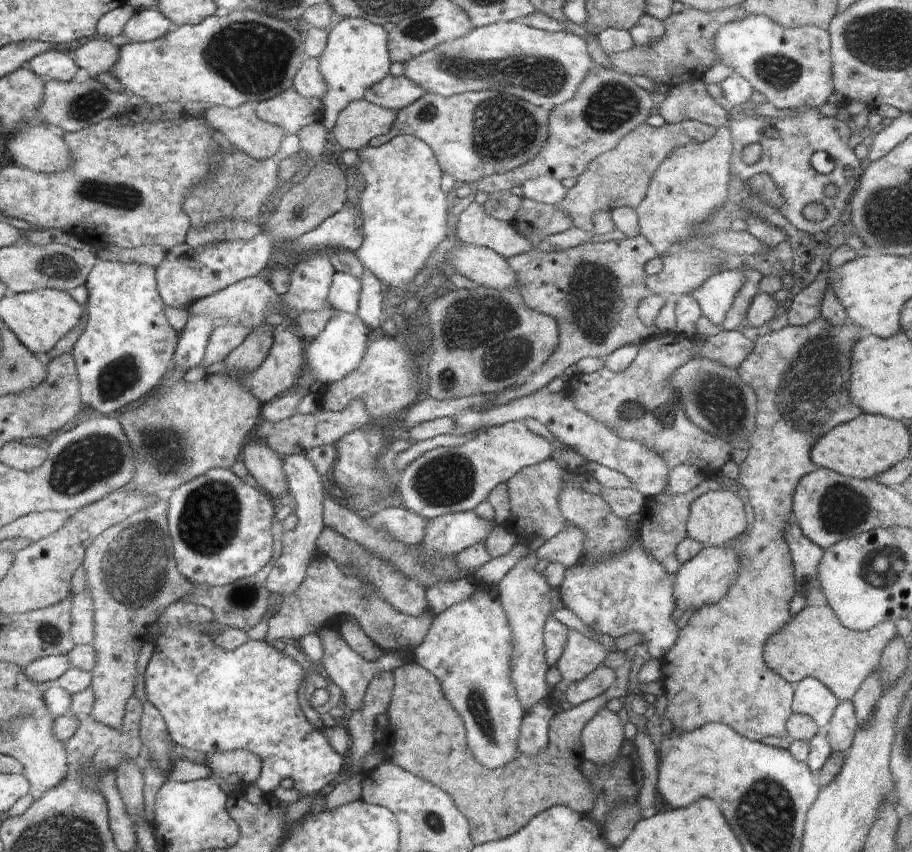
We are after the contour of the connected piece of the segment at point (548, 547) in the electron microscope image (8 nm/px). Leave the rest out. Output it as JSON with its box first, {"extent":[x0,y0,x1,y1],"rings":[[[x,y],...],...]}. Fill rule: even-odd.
{"extent":[535,523,585,569],"rings":[[[568,523],[557,535],[535,550],[539,559],[560,562],[566,569],[579,562],[584,549],[585,534],[575,524]]]}

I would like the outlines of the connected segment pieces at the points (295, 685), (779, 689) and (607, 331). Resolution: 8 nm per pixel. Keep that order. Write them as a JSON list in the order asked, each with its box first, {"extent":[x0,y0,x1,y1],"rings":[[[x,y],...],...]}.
[{"extent":[144,599,342,798],"rings":[[[180,599],[178,602],[165,608],[162,612],[161,619],[162,632],[160,636],[153,642],[154,650],[152,656],[147,664],[144,673],[144,692],[146,692],[146,701],[152,706],[155,706],[164,717],[168,732],[170,733],[171,739],[174,744],[178,746],[186,747],[200,753],[208,754],[210,751],[236,751],[236,750],[247,750],[261,757],[263,766],[261,768],[261,776],[254,784],[262,790],[263,793],[270,793],[279,786],[284,779],[290,779],[294,783],[293,788],[300,792],[301,798],[310,798],[313,793],[319,794],[321,788],[324,788],[332,778],[336,778],[340,774],[340,768],[342,768],[342,758],[330,748],[328,740],[324,738],[322,730],[312,726],[306,716],[302,714],[300,706],[298,706],[298,688],[300,688],[300,682],[302,682],[302,676],[304,676],[304,668],[300,666],[291,657],[286,656],[284,653],[276,650],[266,641],[255,641],[250,639],[243,645],[240,645],[235,649],[224,650],[221,646],[218,646],[210,637],[208,633],[204,633],[200,628],[202,624],[208,624],[212,621],[212,612],[206,606],[194,604],[188,599]]]},{"extent":[660,316,863,741],"rings":[[[821,316],[802,327],[788,326],[776,332],[760,336],[755,341],[755,346],[750,351],[750,354],[737,368],[737,373],[740,375],[740,378],[742,378],[743,382],[750,385],[757,394],[757,424],[755,425],[754,432],[750,436],[752,446],[747,451],[748,455],[746,459],[739,464],[739,479],[742,486],[744,486],[748,491],[748,498],[750,504],[753,506],[752,510],[754,510],[756,520],[754,524],[752,524],[752,528],[746,531],[748,533],[746,542],[742,542],[741,546],[738,548],[739,554],[742,555],[742,566],[735,583],[729,588],[729,591],[720,601],[700,607],[699,611],[696,611],[691,616],[688,625],[686,625],[684,629],[679,629],[674,646],[672,646],[672,648],[665,654],[665,657],[660,661],[661,681],[663,682],[665,695],[668,699],[668,704],[663,716],[664,719],[672,720],[674,729],[680,728],[680,730],[694,730],[694,728],[700,728],[700,726],[704,726],[704,724],[708,724],[708,722],[724,722],[724,724],[728,724],[730,728],[734,728],[738,734],[742,734],[742,736],[746,736],[746,738],[752,738],[752,740],[762,740],[762,738],[766,738],[766,736],[787,738],[789,741],[791,740],[786,728],[786,723],[789,716],[793,713],[791,704],[795,693],[794,684],[787,683],[781,676],[778,676],[778,674],[765,664],[763,657],[763,648],[767,643],[767,640],[772,635],[776,634],[791,619],[789,602],[796,593],[793,558],[791,557],[791,550],[788,543],[785,541],[783,532],[787,529],[789,522],[793,520],[791,506],[793,505],[793,496],[801,476],[810,474],[810,472],[816,469],[810,456],[810,451],[814,446],[814,443],[817,443],[818,439],[820,439],[821,436],[824,436],[830,428],[834,428],[840,423],[848,422],[849,420],[856,418],[860,415],[860,412],[862,412],[858,406],[850,404],[850,400],[848,400],[848,384],[851,377],[851,348],[862,334],[863,331],[858,327],[851,325],[851,323],[846,327],[828,326]]]},{"extent":[490,234,661,405],"rings":[[[639,234],[635,237],[624,236],[619,241],[594,242],[593,244],[586,242],[584,245],[565,251],[547,253],[533,248],[530,252],[506,259],[515,275],[518,275],[519,286],[516,288],[520,291],[526,306],[558,320],[559,343],[553,353],[543,362],[541,368],[534,370],[532,376],[525,383],[504,390],[496,399],[491,401],[490,405],[508,402],[544,389],[550,381],[564,374],[566,370],[573,371],[576,362],[581,358],[592,356],[592,358],[602,359],[618,347],[640,344],[650,337],[661,334],[658,328],[648,328],[636,316],[638,303],[648,294],[645,287],[647,274],[644,272],[644,265],[656,256],[658,254],[654,245],[645,236]]]}]

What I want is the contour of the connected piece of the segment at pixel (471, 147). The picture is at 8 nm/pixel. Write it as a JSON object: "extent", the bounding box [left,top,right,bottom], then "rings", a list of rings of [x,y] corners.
{"extent":[386,91,549,184],"rings":[[[426,91],[416,102],[396,112],[398,124],[394,132],[386,132],[386,142],[398,135],[414,135],[426,141],[437,155],[438,164],[465,184],[479,181],[493,174],[513,171],[528,161],[537,158],[541,146],[548,136],[549,110],[533,105],[527,100],[505,93],[504,91],[468,91],[451,97],[443,97]]]}

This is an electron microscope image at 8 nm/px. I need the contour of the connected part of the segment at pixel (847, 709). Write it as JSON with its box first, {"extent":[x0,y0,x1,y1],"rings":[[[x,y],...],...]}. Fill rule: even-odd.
{"extent":[824,701,859,752],"rings":[[[852,701],[839,702],[824,730],[831,750],[847,752],[859,726]]]}

